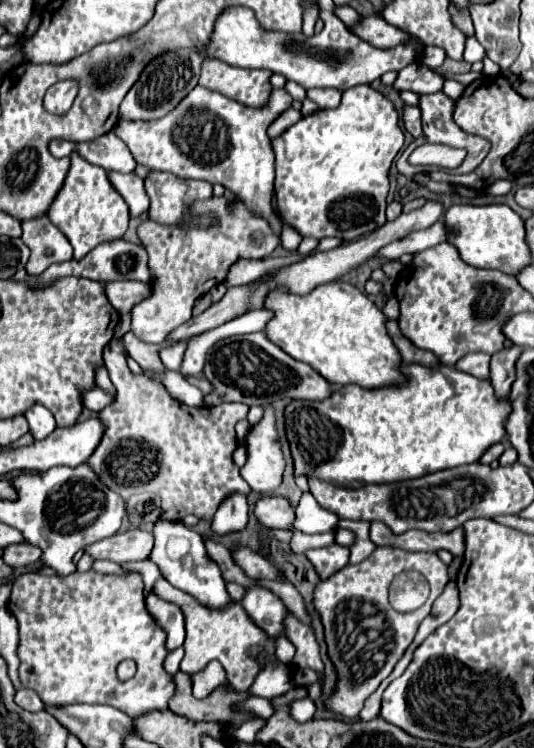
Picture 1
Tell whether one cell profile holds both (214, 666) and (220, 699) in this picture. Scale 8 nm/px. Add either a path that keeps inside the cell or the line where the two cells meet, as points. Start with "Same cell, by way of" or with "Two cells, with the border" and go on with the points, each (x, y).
Two cells, with the border (191, 677), (192, 693), (193, 696), (198, 699), (207, 698), (207, 696), (209, 696), (211, 692), (214, 692), (219, 686), (228, 683)

